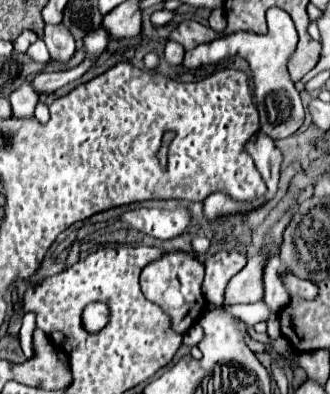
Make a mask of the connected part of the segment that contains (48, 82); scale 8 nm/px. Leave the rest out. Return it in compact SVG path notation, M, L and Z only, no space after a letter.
M84 59L78 67L68 69L68 71L42 71L42 73L38 73L38 75L30 81L30 85L34 85L34 89L38 89L40 95L44 95L44 93L54 93L56 89L60 89L60 87L72 83L74 79L82 77L90 67L92 67L92 61L90 61L90 59Z

